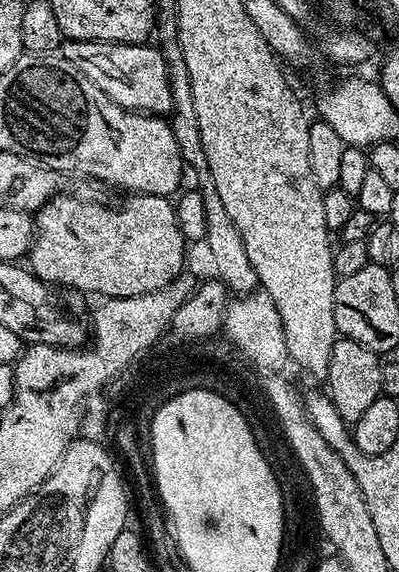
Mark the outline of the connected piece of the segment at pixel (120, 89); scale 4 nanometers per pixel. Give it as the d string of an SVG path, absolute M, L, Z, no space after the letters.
M62 39L59 54L71 66L75 66L107 98L130 112L144 112L164 117L173 111L171 86L168 82L168 67L160 47L149 48L148 43L119 44L106 40Z

